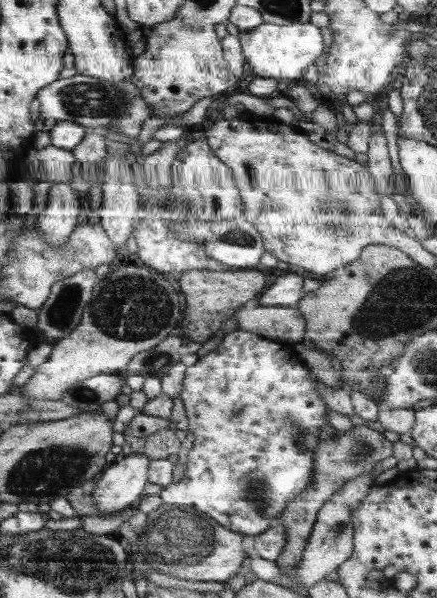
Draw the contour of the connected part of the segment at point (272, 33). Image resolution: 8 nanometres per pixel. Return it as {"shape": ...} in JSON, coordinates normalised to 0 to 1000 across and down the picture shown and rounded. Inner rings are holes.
{"shape":[[[604,35],[593,45],[549,55],[547,60],[565,105],[584,129],[650,134],[664,140],[691,137],[703,112],[721,107],[744,89],[739,55],[712,37],[634,42]]]}

